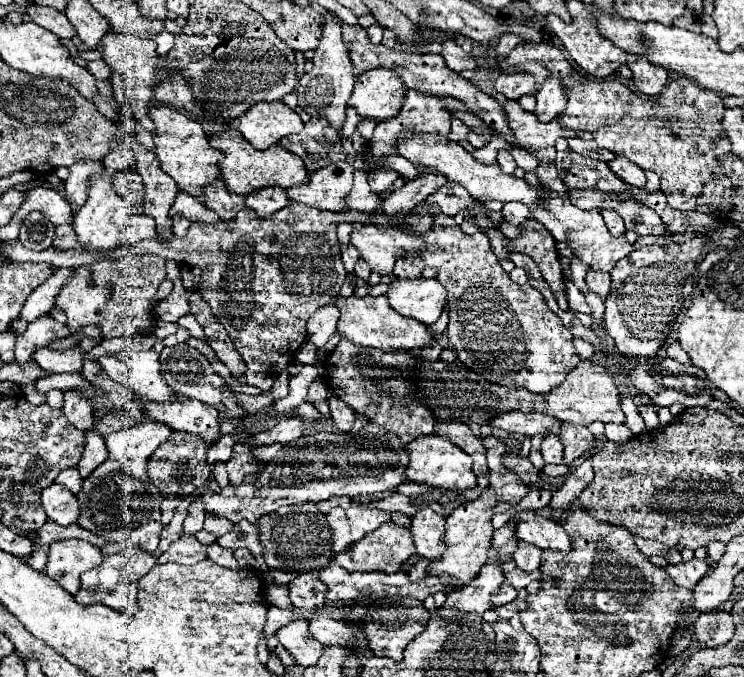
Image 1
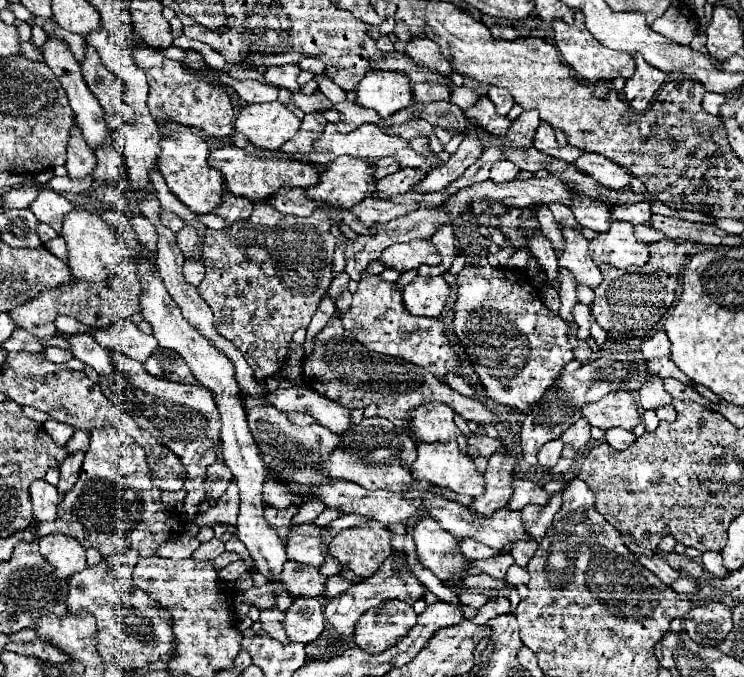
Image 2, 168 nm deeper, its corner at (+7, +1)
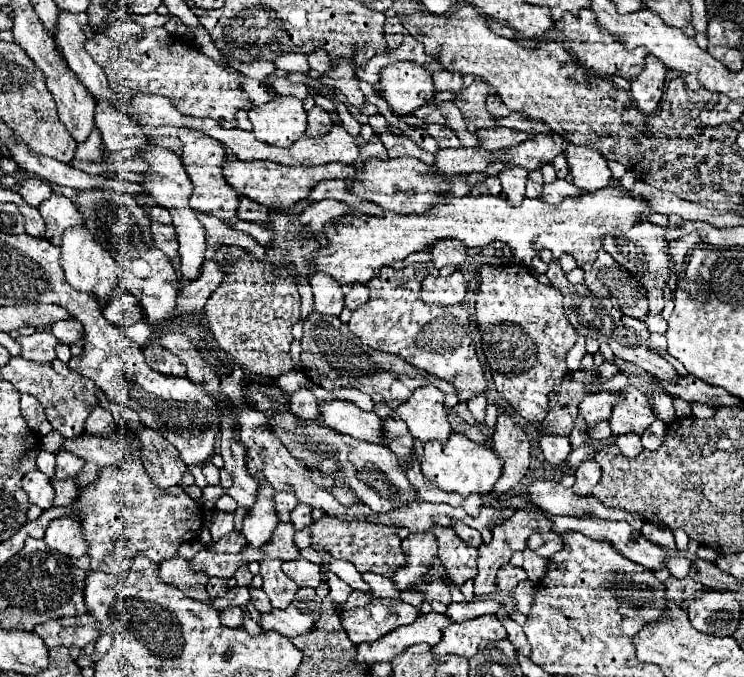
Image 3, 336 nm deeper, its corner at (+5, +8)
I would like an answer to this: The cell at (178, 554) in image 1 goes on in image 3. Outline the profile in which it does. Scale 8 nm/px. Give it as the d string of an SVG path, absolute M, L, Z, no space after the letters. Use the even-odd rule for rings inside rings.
M232 531L226 537L220 537L216 543L206 545L204 549L212 551L212 553L240 553L240 549L246 545L246 539L242 537L242 533Z

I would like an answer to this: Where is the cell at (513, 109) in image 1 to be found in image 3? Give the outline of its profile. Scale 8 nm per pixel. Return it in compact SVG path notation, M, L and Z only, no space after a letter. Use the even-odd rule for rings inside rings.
M476 79L470 87L464 87L458 93L458 99L454 101L458 105L458 109L462 111L462 115L466 119L466 127L470 133L474 133L474 129L496 127L496 119L486 109L488 94L482 94L482 87L484 87L482 81Z

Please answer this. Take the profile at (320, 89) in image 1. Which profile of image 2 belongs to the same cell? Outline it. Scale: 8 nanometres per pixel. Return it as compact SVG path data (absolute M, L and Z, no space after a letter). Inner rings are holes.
M306 57L298 63L303 71L310 71L315 76L325 72L325 65L319 58Z

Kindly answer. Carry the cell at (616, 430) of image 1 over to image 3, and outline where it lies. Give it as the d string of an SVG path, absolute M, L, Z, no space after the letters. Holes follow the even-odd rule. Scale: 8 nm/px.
M634 433L618 435L618 437L616 437L616 445L620 447L620 451L622 451L626 457L636 457L636 455L642 451L640 437L634 435Z

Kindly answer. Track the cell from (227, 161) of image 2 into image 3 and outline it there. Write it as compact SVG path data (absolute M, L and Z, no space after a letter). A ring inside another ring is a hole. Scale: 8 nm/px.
M236 157L224 159L224 177L226 181L238 191L238 195L250 197L252 201L266 205L268 209L288 209L294 203L308 197L310 189L324 181L324 179L346 179L350 173L354 173L352 165L338 165L338 163L326 163L326 165L302 165L302 167L284 167L270 161L240 161Z

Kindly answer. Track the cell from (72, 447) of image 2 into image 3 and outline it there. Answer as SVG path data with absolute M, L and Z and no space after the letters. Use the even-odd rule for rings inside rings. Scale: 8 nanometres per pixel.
M62 449L56 455L56 479L76 477L76 473L82 469L82 465L84 465L84 459L80 459L78 455Z

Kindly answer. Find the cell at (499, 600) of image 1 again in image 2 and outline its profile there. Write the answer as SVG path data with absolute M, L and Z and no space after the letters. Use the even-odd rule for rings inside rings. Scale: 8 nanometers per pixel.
M464 592L458 596L458 600L470 608L480 608L480 606L484 606L484 602L488 602L488 598L478 592Z

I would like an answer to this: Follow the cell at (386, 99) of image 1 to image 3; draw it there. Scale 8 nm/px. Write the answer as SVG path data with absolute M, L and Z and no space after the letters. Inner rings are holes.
M394 63L382 69L378 93L396 115L408 115L434 97L432 75L414 63Z

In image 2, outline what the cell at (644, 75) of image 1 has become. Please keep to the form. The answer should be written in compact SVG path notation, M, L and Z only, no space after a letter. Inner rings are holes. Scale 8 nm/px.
M636 56L636 72L630 80L626 80L626 86L624 86L624 96L628 104L634 110L644 112L654 92L664 84L664 80L666 80L664 72L650 66L642 56Z

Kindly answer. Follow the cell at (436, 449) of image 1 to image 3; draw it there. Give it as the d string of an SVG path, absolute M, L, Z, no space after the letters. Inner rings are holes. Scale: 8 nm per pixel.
M452 433L452 437L446 443L428 441L424 445L422 473L428 481L434 481L440 489L456 491L462 497L468 497L470 493L490 493L490 489L502 475L502 461L498 461L498 457L488 445L476 445L462 433Z

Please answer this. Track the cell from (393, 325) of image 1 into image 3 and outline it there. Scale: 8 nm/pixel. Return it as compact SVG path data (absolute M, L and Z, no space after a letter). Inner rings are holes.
M424 263L404 267L402 271L382 267L380 273L368 281L370 299L352 313L348 327L372 349L396 353L410 365L450 381L460 391L460 401L468 401L486 389L484 367L476 353L480 333L476 321L470 319L464 307L428 307L422 303L420 283L426 275Z

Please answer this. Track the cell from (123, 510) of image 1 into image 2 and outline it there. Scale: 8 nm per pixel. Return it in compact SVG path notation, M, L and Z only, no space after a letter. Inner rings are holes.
M92 428L90 448L84 456L80 478L60 502L58 518L40 522L38 538L62 532L76 538L84 548L96 548L102 558L120 554L128 548L134 548L142 558L148 558L154 556L158 546L172 538L172 534L184 530L184 524L186 520L180 520L180 514L172 514L164 508L160 490L152 484L144 448L123 431Z

